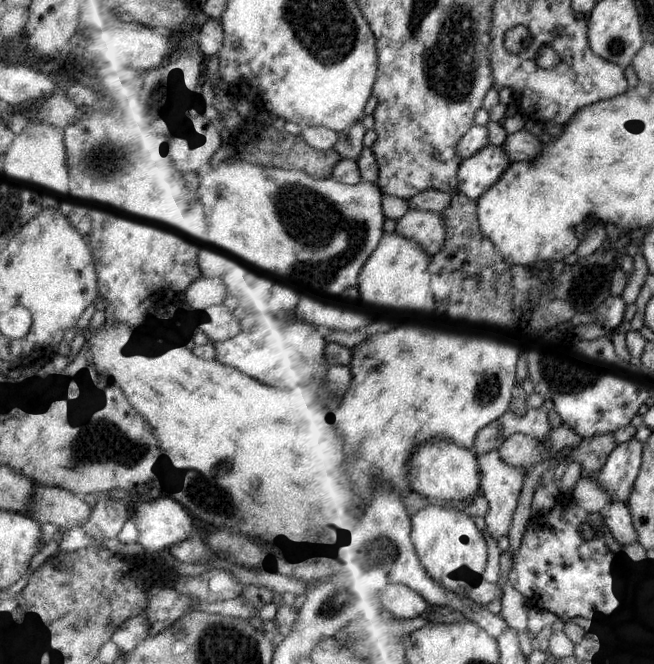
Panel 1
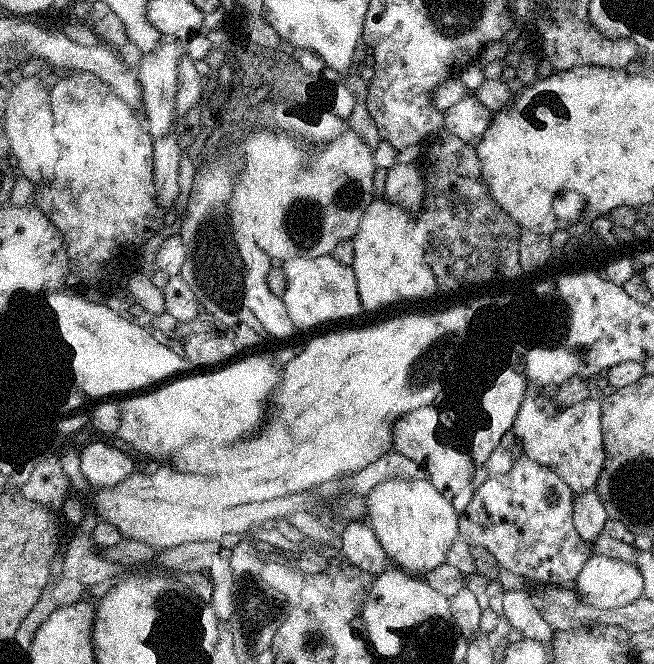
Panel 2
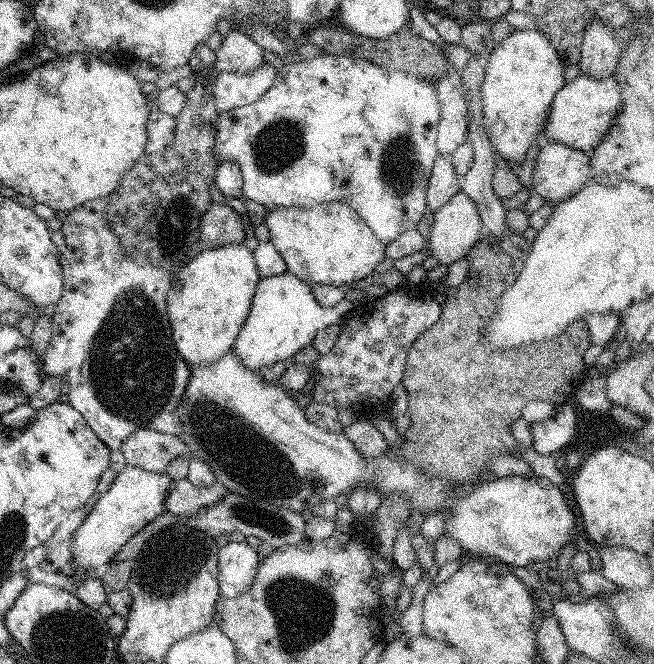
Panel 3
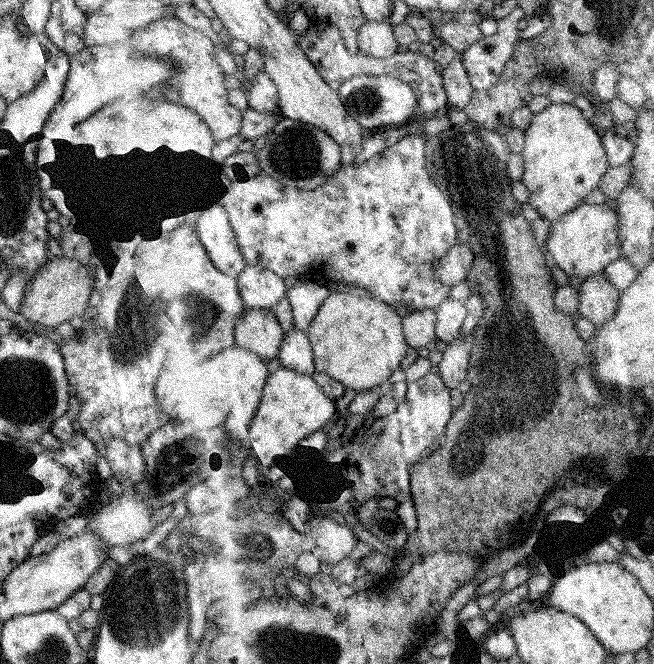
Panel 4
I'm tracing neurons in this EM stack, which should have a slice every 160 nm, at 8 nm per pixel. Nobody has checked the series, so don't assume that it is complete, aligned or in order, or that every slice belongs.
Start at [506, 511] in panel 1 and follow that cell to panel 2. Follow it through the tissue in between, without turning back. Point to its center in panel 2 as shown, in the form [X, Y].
[500, 391]

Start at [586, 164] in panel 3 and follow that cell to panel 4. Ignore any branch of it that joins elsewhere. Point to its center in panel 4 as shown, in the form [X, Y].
[596, 300]

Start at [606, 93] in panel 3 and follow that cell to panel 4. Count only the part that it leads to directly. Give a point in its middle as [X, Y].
[583, 242]

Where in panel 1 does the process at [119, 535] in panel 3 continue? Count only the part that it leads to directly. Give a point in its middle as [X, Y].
[439, 470]

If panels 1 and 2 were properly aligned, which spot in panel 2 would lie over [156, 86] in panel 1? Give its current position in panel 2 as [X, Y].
[148, 44]

